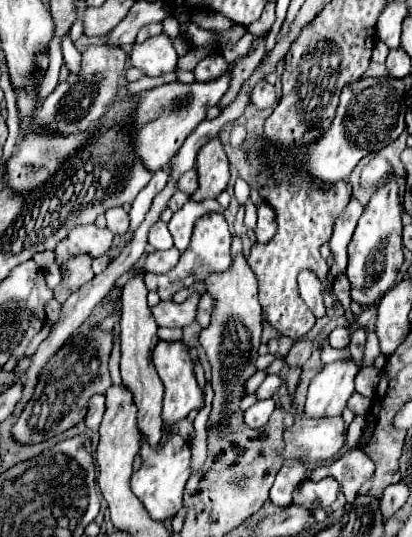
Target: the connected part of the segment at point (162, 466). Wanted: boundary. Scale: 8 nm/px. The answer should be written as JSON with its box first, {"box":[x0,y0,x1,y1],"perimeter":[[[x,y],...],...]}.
{"box":[132,435,192,521],"perimeter":[[[172,435],[162,449],[158,447],[150,447],[150,445],[142,445],[140,455],[144,459],[142,467],[138,473],[132,475],[132,491],[134,495],[144,503],[144,507],[148,509],[148,513],[152,515],[152,519],[158,521],[166,521],[170,517],[174,517],[174,513],[182,507],[182,491],[184,485],[192,473],[190,469],[190,441],[184,441],[180,435]]]}

